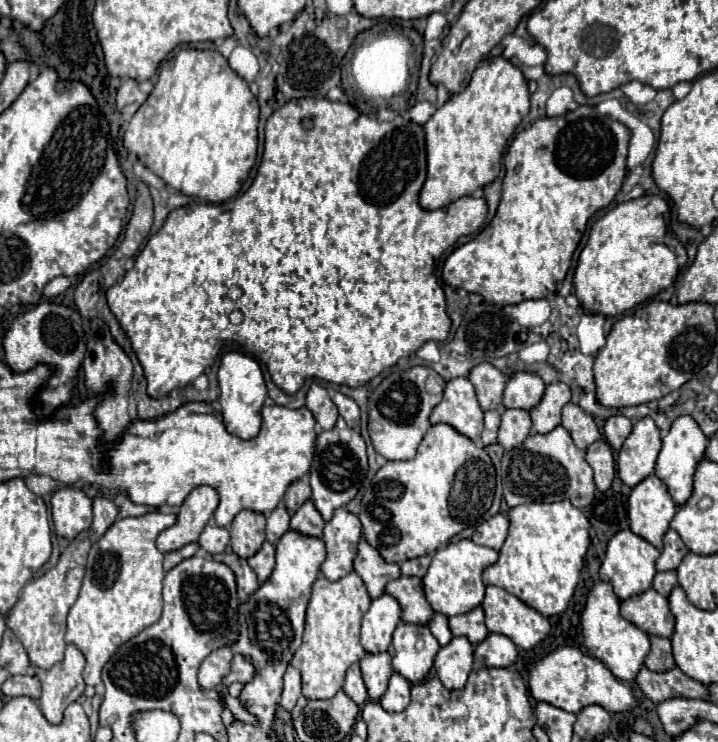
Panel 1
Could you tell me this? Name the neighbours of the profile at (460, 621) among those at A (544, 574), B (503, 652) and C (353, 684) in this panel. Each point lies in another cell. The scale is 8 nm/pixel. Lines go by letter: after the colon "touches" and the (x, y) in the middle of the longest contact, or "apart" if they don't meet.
A: apart
B: touches (482, 640)
C: apart

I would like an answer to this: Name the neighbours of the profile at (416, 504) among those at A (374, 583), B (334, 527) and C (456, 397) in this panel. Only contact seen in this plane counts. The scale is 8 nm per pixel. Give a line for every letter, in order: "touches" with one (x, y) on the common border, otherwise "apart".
A: touches (379, 552)
B: touches (361, 525)
C: touches (457, 431)

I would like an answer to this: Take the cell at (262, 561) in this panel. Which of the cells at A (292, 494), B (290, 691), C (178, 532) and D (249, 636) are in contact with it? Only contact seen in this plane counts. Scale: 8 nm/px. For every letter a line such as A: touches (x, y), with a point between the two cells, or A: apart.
A: apart
B: apart
C: apart
D: touches (274, 566)

